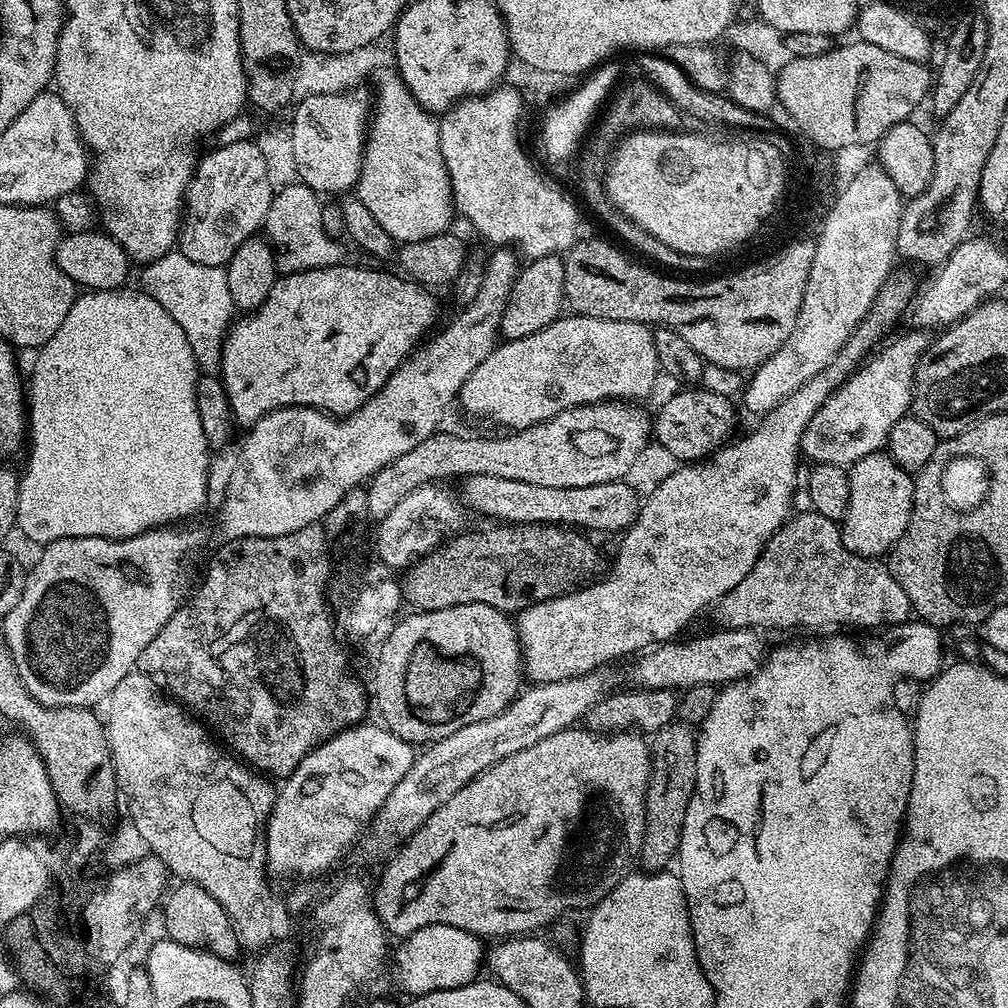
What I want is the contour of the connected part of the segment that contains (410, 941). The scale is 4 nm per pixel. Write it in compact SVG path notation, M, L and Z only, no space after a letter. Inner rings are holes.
M426 926L405 937L394 958L394 980L406 996L425 996L438 990L457 989L472 983L484 962L483 941L460 927Z

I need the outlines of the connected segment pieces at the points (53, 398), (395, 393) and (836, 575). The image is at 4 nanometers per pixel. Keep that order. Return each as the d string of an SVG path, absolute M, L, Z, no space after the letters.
M84 290L77 295L76 300L70 306L70 314L58 326L58 331L54 333L54 338L46 342L35 353L36 361L32 364L32 381L26 384L26 420L30 425L30 447L28 452L28 465L24 468L24 476L19 477L20 489L18 490L18 506L16 507L16 528L32 544L43 546L50 544L54 540L66 540L71 536L93 536L94 538L106 538L107 540L125 540L131 536L138 536L143 532L149 532L152 528L162 528L165 526L175 525L177 522L184 522L187 516L192 516L204 504L204 499L208 496L208 455L210 449L206 442L206 434L202 434L202 418L196 405L196 382L198 379L198 369L194 358L194 353L190 350L190 343L186 342L185 331L177 322L159 305L159 302L147 295L141 290L128 292L129 290L117 290L115 292L94 292Z
M500 246L492 250L492 253L488 252L484 262L484 281L475 300L470 302L468 308L457 311L455 313L456 318L449 322L448 328L436 337L433 335L423 345L423 347L425 346L424 349L421 347L419 350L413 351L412 355L398 366L398 370L394 370L394 374L390 374L388 381L357 412L352 412L349 416L343 418L337 418L320 411L319 408L276 408L263 416L258 423L251 425L247 429L248 437L245 438L244 445L240 448L240 457L237 458L236 465L233 466L232 473L228 476L228 489L224 492L224 501L220 504L220 513L216 516L217 541L227 542L241 540L242 538L278 538L282 534L294 534L306 526L323 521L327 512L334 510L334 506L338 506L338 502L342 502L342 498L350 489L361 487L365 482L371 480L378 470L382 470L390 462L402 458L402 454L406 454L406 450L414 450L414 446L418 446L418 442L435 436L438 429L443 425L440 423L443 422L444 415L451 410L452 404L454 408L457 403L466 378L470 378L470 374L474 374L474 370L478 365L496 349L497 344L501 343L500 315L506 310L506 302L510 298L514 282L520 276L521 267L521 257L511 247Z
M813 510L797 514L795 513L772 536L750 574L717 601L716 610L721 625L730 628L765 630L764 628L794 626L816 628L822 625L824 620L881 620L884 626L909 623L913 615L910 598L906 598L902 586L898 586L891 572L882 572L878 567L870 567L867 570L865 565L856 562L854 555L846 550L842 542L837 521Z

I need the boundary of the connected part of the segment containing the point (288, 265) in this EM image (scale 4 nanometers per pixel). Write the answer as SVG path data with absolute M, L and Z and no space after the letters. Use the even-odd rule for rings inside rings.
M307 183L288 184L277 191L270 202L263 222L266 239L276 253L276 267L281 273L305 272L311 268L334 268L341 263L344 252L336 240L328 237L324 229L324 216L320 213L320 200L307 188Z

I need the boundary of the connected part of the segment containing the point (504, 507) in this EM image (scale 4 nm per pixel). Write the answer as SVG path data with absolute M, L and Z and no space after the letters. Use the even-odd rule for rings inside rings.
M469 476L463 481L462 500L478 512L493 516L493 521L513 524L555 524L571 526L576 530L592 532L628 531L640 513L641 497L636 497L627 479L598 482L594 486L570 486L551 488L534 486L534 482L514 482L514 478L494 478L493 476Z

